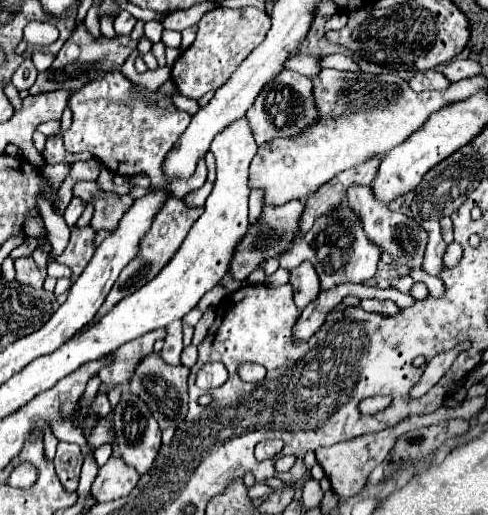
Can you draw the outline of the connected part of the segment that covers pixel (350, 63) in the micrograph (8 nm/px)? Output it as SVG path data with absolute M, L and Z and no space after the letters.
M329 55L321 60L323 68L341 69L341 71L359 71L359 65L349 55Z

